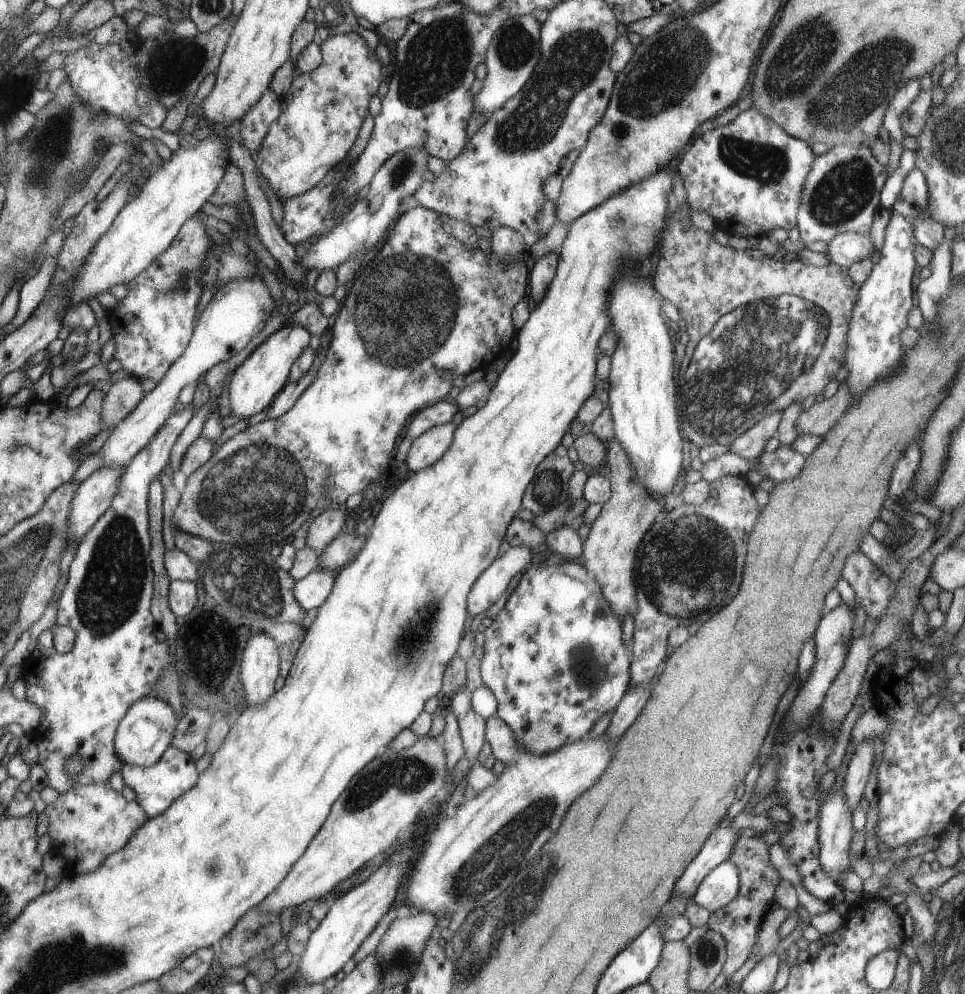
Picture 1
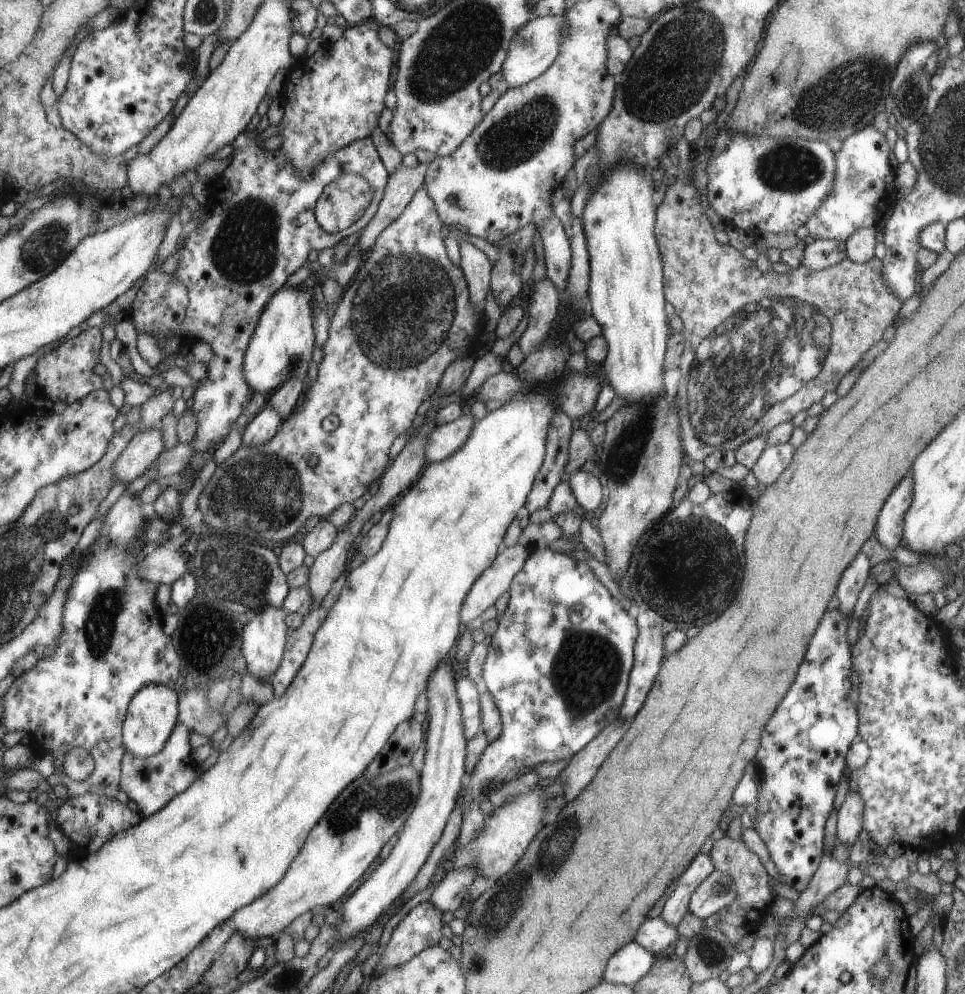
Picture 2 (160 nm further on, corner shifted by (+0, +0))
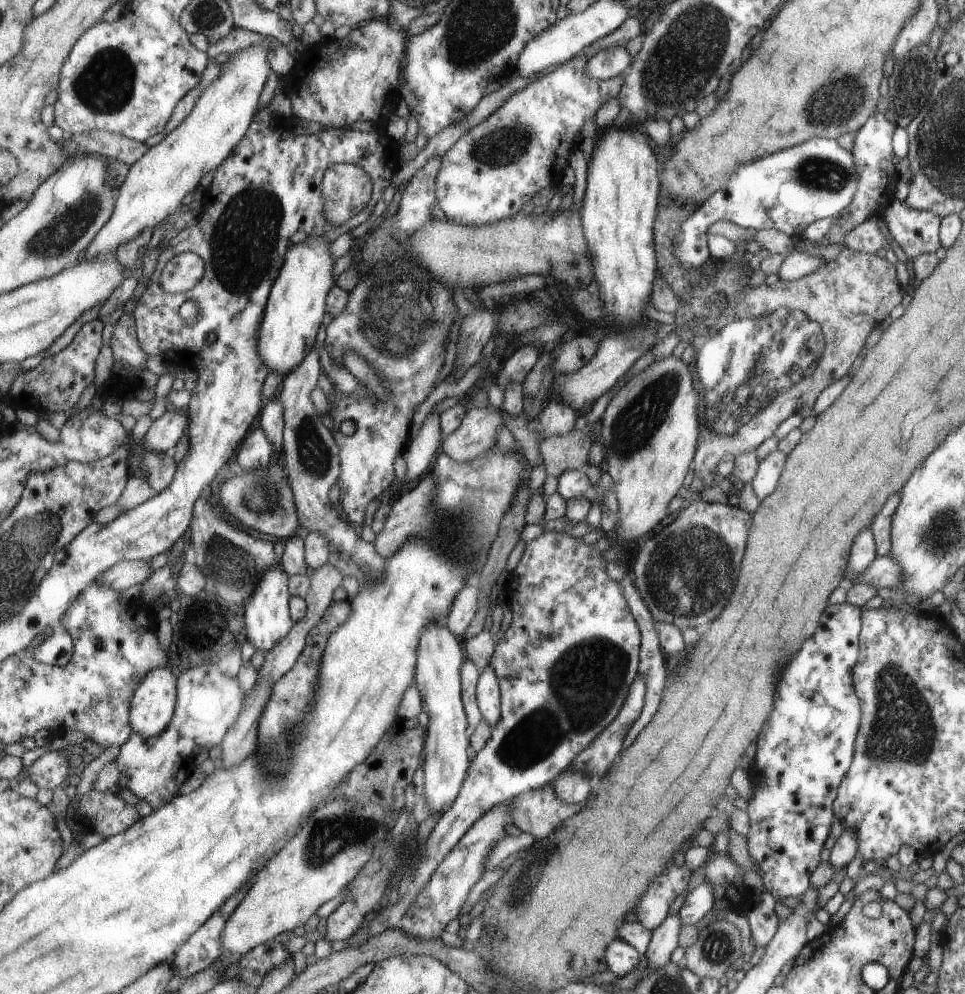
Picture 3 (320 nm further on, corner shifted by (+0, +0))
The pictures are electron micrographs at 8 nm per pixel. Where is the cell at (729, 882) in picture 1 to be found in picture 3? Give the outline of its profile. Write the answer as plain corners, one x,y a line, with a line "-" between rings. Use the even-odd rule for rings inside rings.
704,880
700,886
693,887
686,894
685,901
678,912
681,925
696,925
714,905
711,884
706,883
708,882

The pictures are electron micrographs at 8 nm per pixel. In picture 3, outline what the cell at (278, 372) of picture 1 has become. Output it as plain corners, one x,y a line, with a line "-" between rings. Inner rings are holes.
308,235
307,238
290,246
282,272
274,282
266,304
264,319
259,331
259,352
265,359
271,371
282,373
283,378
294,372
307,355
316,346
323,325
323,316
327,314
327,299
331,289
335,286
335,256
331,254
331,241
325,237

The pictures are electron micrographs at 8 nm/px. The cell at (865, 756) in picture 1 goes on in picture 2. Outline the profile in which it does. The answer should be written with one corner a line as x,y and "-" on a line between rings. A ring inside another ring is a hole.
847,791
836,812
836,840
848,849
858,839
862,829
863,800
856,791

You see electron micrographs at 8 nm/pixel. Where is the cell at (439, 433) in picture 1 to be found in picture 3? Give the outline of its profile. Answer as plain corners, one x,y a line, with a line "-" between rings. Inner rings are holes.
473,407
463,415
459,426
442,441
442,450
452,461
472,461
495,444
495,432
504,426
504,418
491,407

